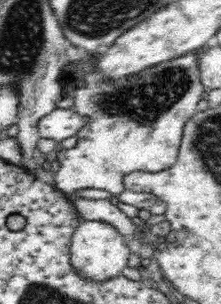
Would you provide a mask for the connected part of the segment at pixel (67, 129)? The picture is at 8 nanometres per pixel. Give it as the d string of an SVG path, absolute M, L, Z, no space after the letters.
M73 107L67 109L55 108L45 115L38 123L40 138L53 139L57 145L69 137L75 137L88 127L89 116L81 115Z

